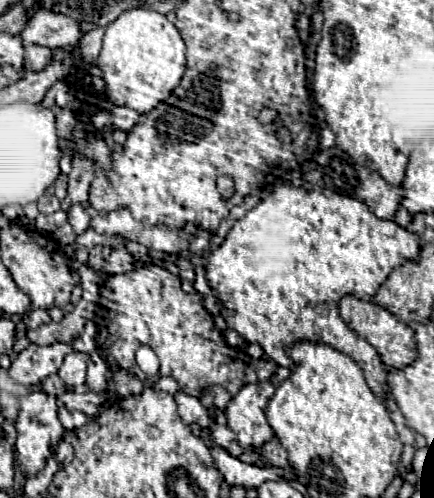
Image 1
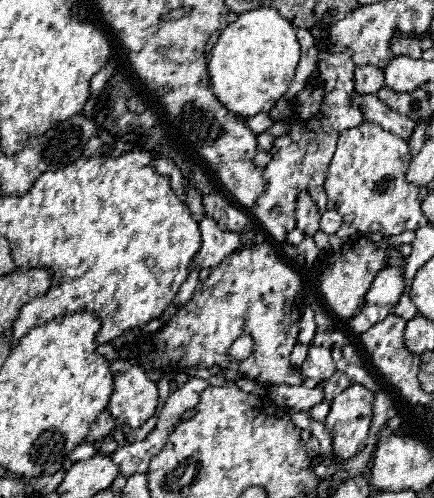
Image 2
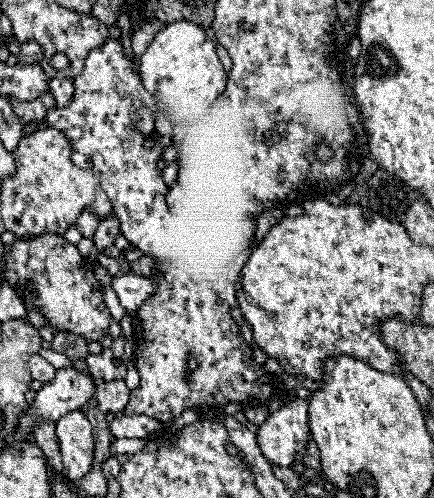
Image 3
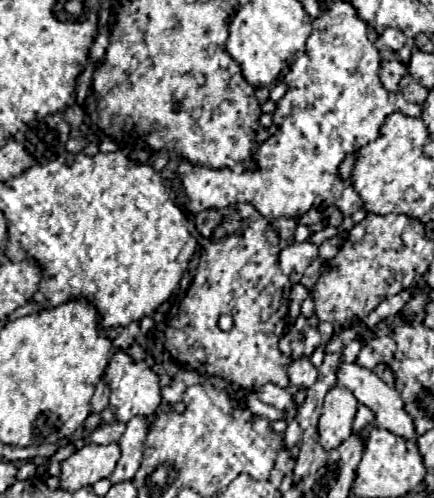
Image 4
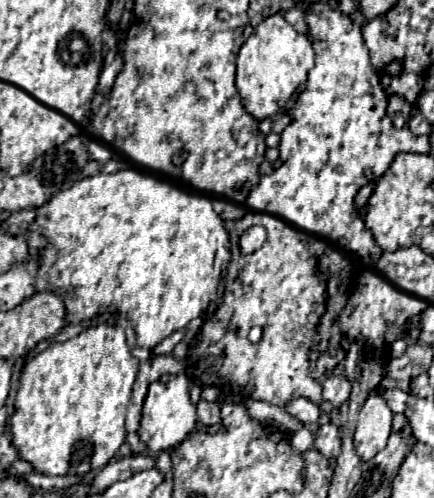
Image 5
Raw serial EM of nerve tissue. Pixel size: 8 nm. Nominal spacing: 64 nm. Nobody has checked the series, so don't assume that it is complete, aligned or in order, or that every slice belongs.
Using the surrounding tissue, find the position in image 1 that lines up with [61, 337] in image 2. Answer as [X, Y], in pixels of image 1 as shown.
[323, 363]

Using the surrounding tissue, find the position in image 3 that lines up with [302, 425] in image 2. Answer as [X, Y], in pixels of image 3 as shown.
[122, 452]

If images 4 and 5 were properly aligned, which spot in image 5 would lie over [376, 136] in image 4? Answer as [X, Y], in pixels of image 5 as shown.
[382, 171]

